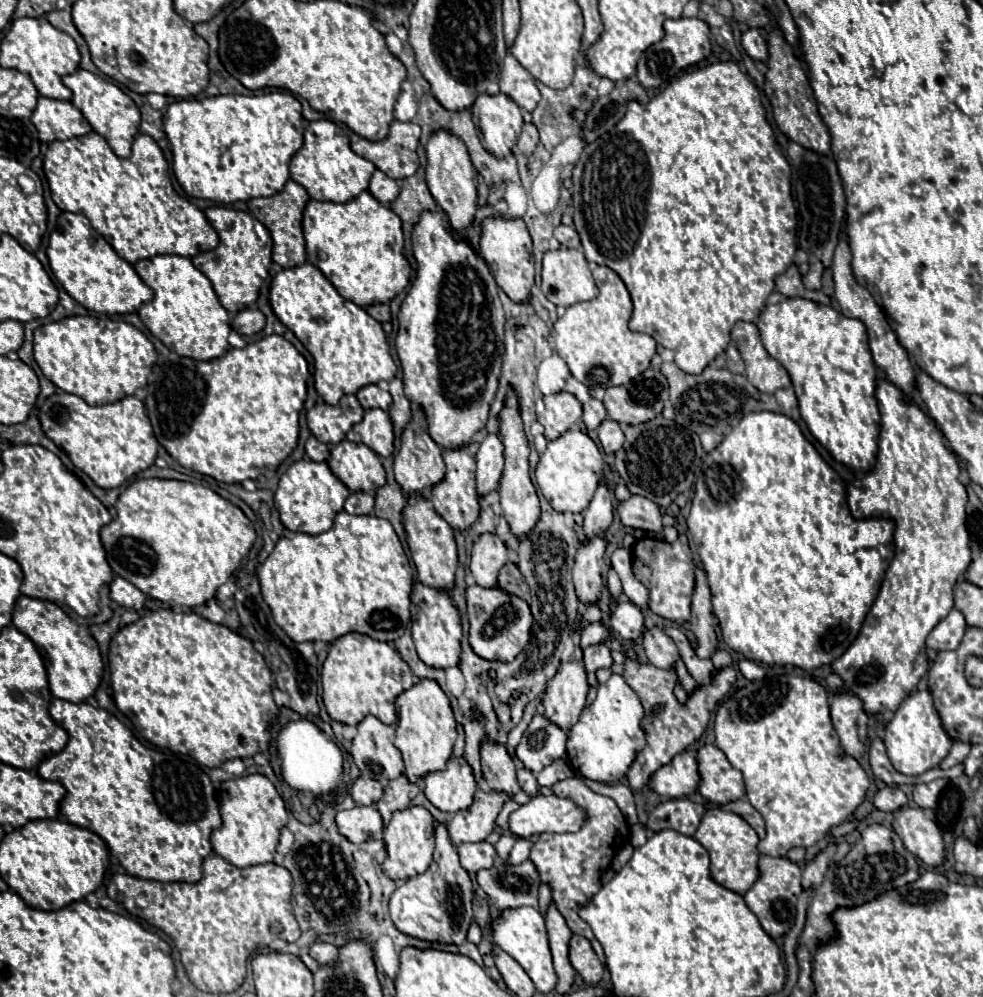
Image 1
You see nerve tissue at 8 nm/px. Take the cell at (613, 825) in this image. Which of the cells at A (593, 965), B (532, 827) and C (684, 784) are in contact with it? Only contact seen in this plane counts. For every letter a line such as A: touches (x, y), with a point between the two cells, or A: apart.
A: touches (582, 935)
B: touches (579, 806)
C: apart

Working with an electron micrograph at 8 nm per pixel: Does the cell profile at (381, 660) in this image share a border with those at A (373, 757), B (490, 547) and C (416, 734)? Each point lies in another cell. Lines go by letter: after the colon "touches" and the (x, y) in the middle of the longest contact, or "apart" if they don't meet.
A: touches (377, 718)
B: apart
C: touches (397, 697)

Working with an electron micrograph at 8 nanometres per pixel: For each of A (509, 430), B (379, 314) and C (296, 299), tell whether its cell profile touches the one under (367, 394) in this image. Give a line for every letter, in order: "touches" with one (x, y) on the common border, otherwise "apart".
A: apart
B: apart
C: touches (368, 384)

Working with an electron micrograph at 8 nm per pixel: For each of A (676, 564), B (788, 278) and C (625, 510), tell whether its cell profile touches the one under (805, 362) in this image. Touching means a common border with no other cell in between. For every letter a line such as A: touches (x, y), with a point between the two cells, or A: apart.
A: apart
B: touches (806, 298)
C: apart

